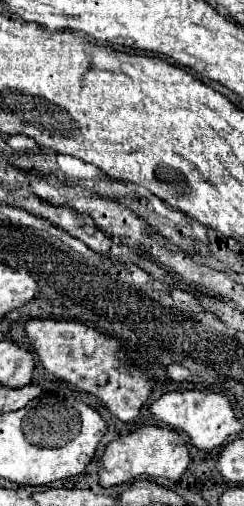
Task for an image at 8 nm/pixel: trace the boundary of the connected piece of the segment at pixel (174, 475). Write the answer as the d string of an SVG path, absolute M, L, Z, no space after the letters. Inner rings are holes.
M141 427L127 435L127 443L115 439L105 447L103 457L97 463L99 483L103 487L115 487L133 479L167 479L177 481L189 465L189 451L185 439L169 427Z

